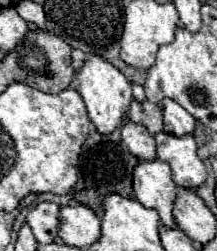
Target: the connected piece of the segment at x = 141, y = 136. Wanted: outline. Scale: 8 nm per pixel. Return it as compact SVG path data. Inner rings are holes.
M126 122L120 126L122 130L122 142L128 146L128 150L140 158L140 160L150 160L156 158L156 144L154 136L146 130L146 126L136 124L136 122Z

